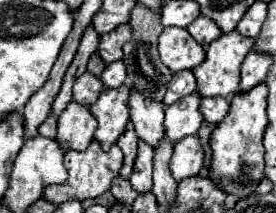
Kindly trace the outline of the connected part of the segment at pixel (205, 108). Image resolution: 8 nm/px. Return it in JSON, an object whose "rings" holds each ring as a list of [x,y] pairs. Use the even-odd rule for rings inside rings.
{"rings":[[[201,98],[201,104],[199,104],[199,112],[203,114],[203,120],[205,122],[211,122],[211,124],[217,124],[225,118],[225,114],[229,112],[229,102],[225,98]]]}

